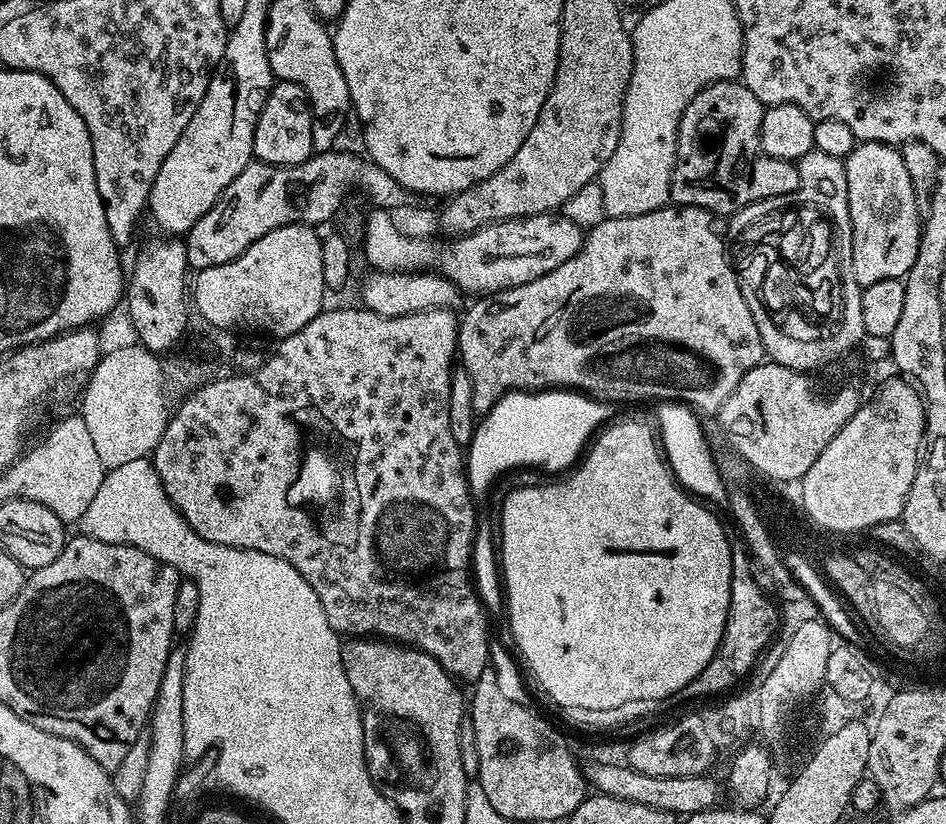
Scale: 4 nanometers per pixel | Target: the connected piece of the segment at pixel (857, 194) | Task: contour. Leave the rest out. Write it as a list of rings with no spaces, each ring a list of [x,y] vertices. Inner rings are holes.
[[[863,141],[844,161],[851,216],[849,259],[855,280],[865,288],[887,278],[903,279],[917,258],[922,223],[903,156],[893,145]]]

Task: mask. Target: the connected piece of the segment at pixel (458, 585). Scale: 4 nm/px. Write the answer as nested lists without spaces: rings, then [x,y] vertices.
[[[363,306],[356,307],[357,309],[330,308],[321,310],[310,322],[306,322],[306,326],[302,330],[283,337],[277,343],[280,345],[277,346],[276,353],[269,360],[267,357],[256,371],[231,374],[228,378],[212,381],[183,397],[184,401],[181,402],[180,409],[177,407],[169,416],[165,432],[150,456],[152,464],[160,476],[160,488],[168,495],[167,503],[180,512],[185,522],[202,538],[206,538],[206,542],[214,542],[231,548],[258,550],[262,554],[270,554],[274,558],[283,558],[286,562],[290,562],[290,566],[294,566],[294,570],[298,570],[298,574],[302,574],[302,578],[306,578],[306,582],[310,586],[314,586],[314,594],[318,594],[318,598],[322,602],[322,610],[326,610],[326,618],[330,622],[330,626],[341,637],[383,638],[397,644],[407,644],[410,648],[416,648],[420,652],[433,656],[446,669],[448,675],[457,681],[475,682],[482,674],[482,670],[486,670],[490,666],[490,660],[488,660],[488,619],[490,616],[477,595],[476,585],[473,583],[473,570],[470,567],[472,545],[476,534],[477,509],[474,507],[472,489],[468,487],[466,456],[462,451],[462,445],[454,442],[454,434],[450,434],[450,382],[454,371],[452,360],[454,364],[458,356],[456,339],[460,333],[457,313],[450,308],[427,308],[405,316],[383,316],[374,314],[369,308]]]

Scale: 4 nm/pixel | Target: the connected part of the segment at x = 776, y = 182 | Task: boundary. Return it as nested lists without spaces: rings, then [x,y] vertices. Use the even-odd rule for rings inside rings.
[[[739,79],[719,80],[706,87],[686,106],[678,130],[676,143],[676,165],[672,171],[673,205],[705,208],[710,213],[736,212],[747,204],[759,205],[761,200],[771,200],[773,196],[791,197],[799,193],[800,170],[793,161],[779,160],[768,156],[760,145],[760,131],[765,105],[750,94],[750,90]]]

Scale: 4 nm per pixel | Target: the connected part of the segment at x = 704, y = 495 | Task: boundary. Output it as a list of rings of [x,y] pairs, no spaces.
[[[663,401],[657,405],[657,408],[656,418],[662,432],[660,444],[677,483],[691,495],[705,501],[710,500],[708,502],[711,505],[725,505],[728,500],[727,492],[703,435],[701,419],[697,413],[691,407],[677,401]]]

